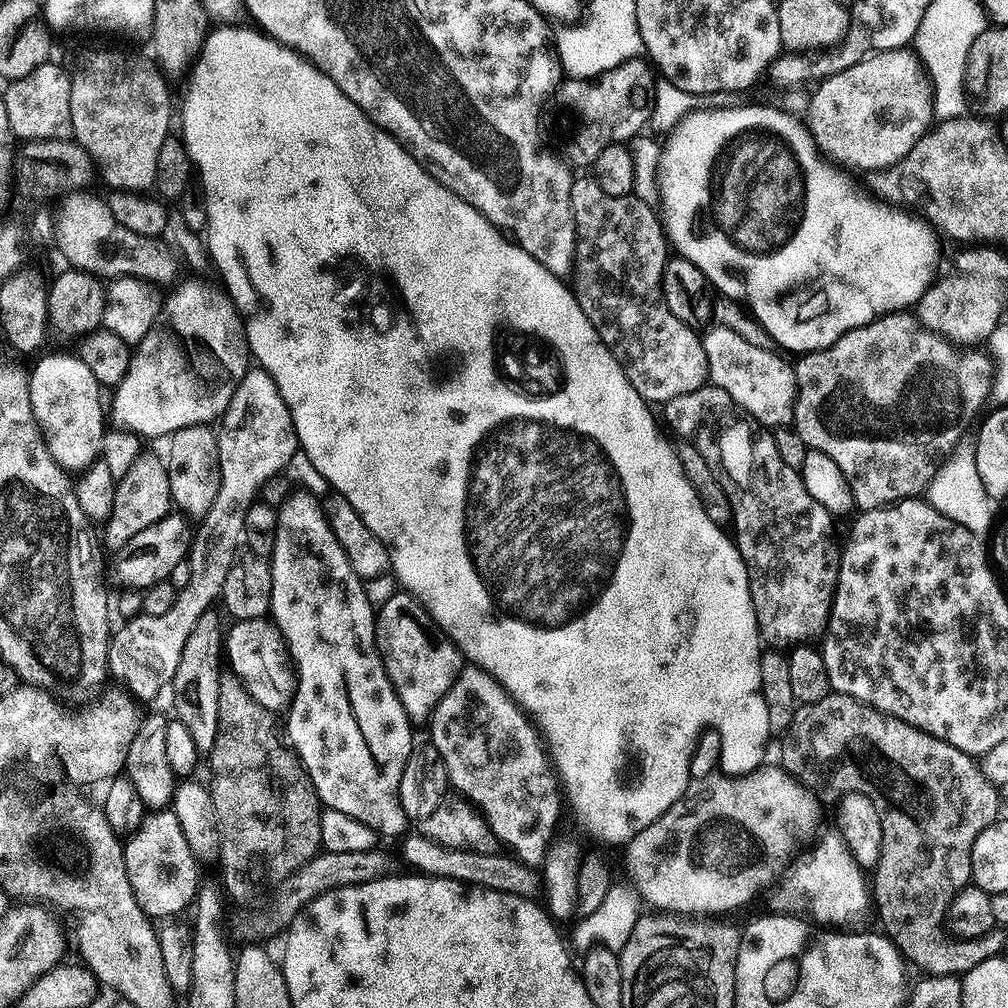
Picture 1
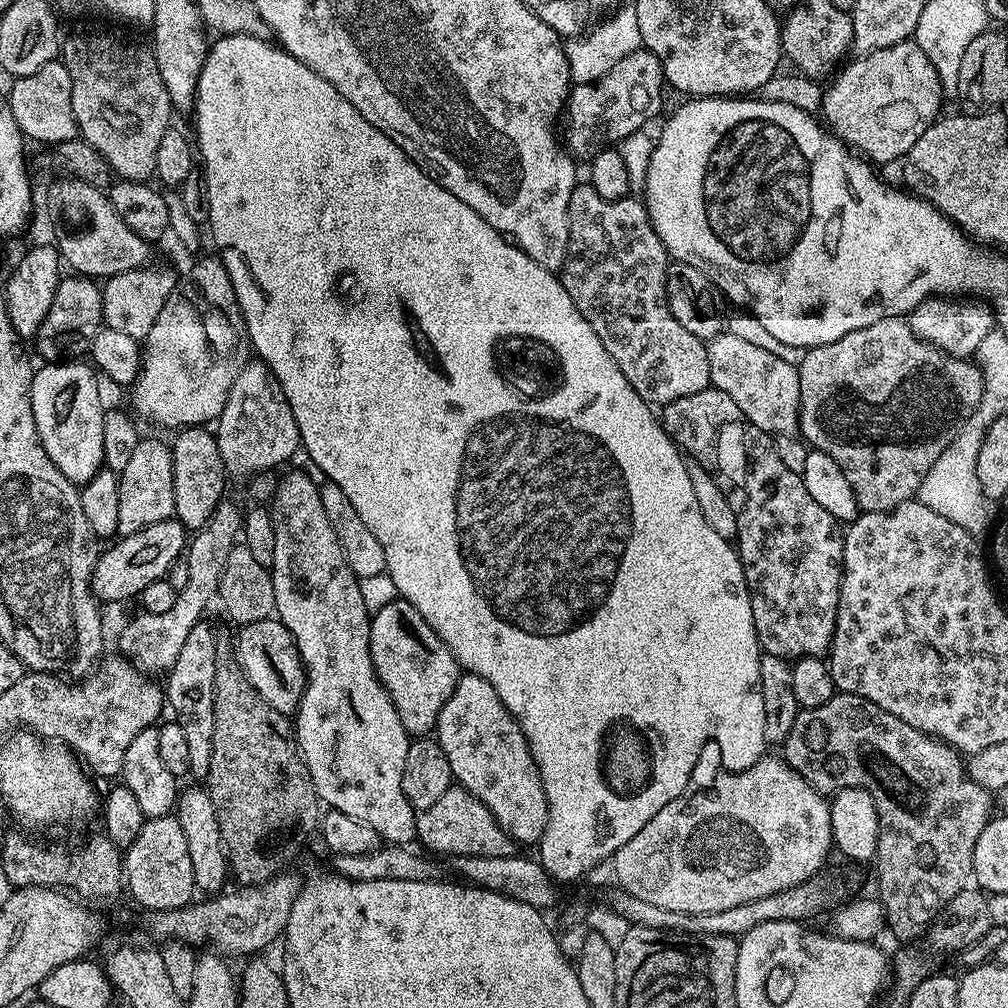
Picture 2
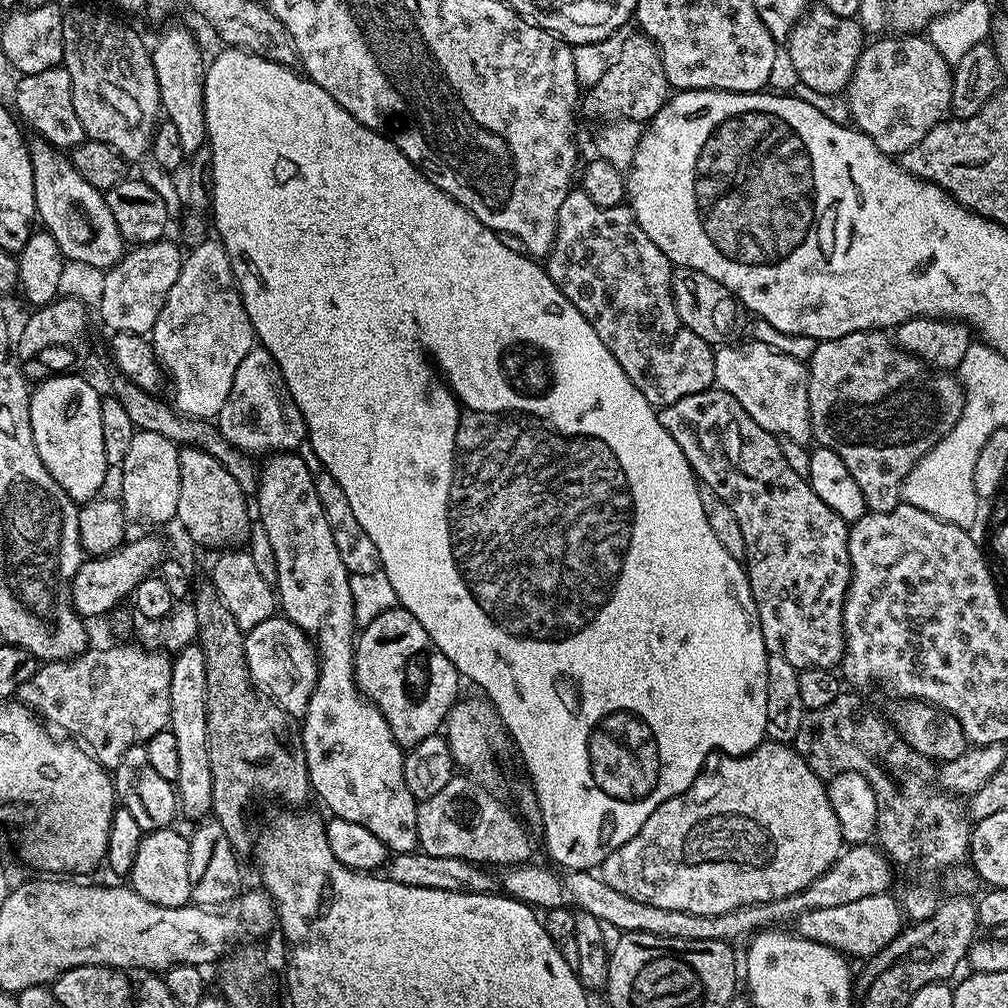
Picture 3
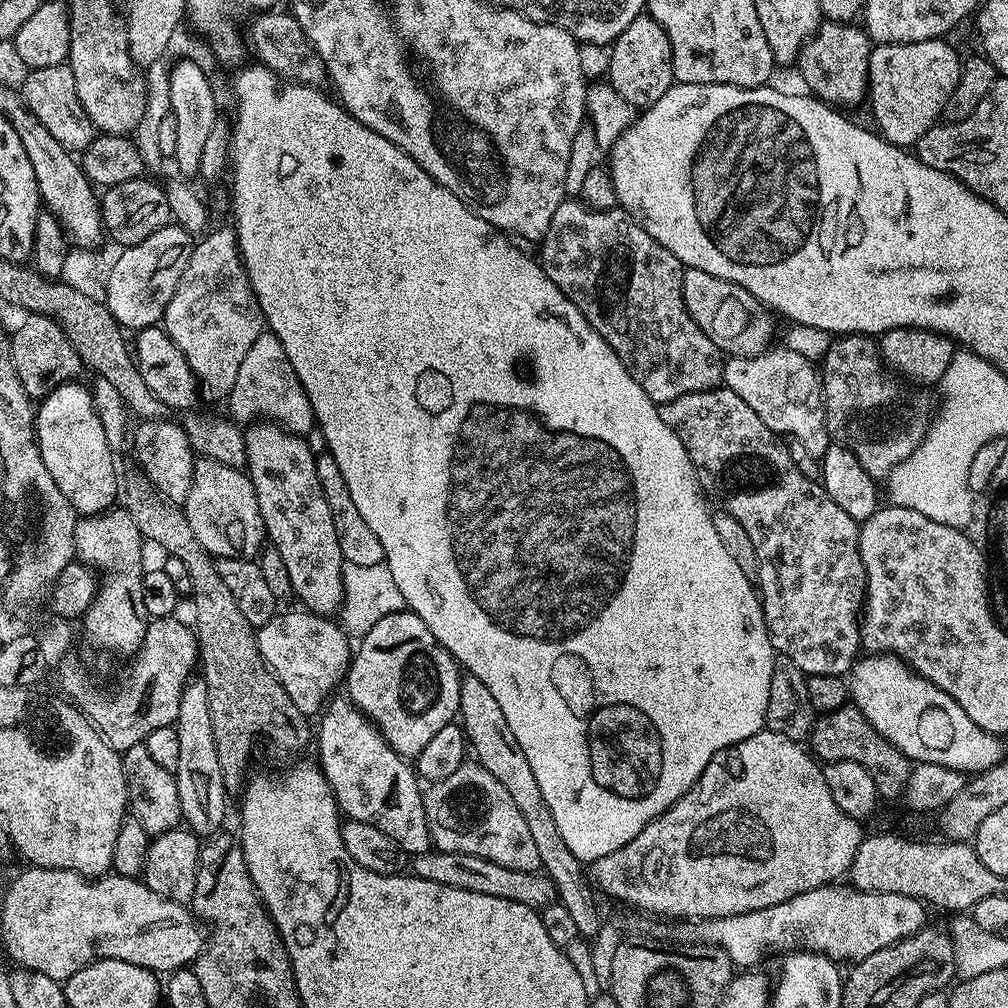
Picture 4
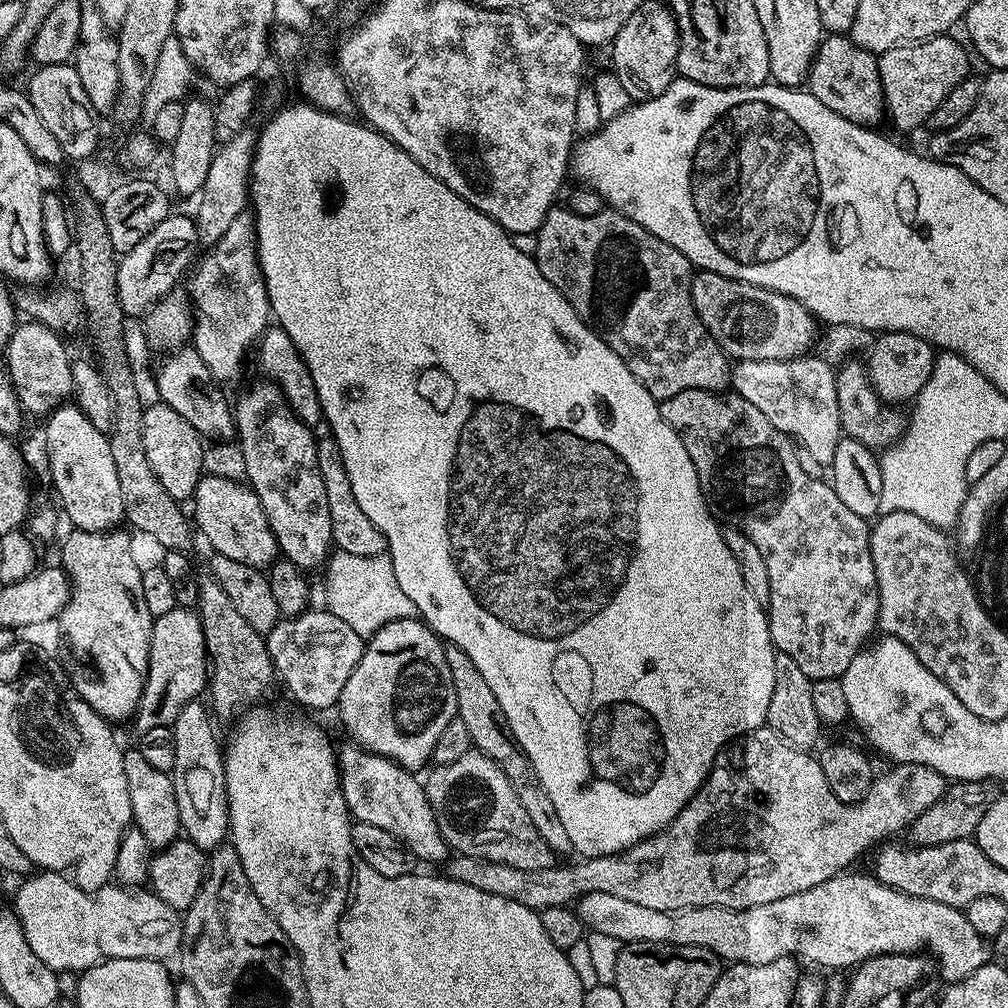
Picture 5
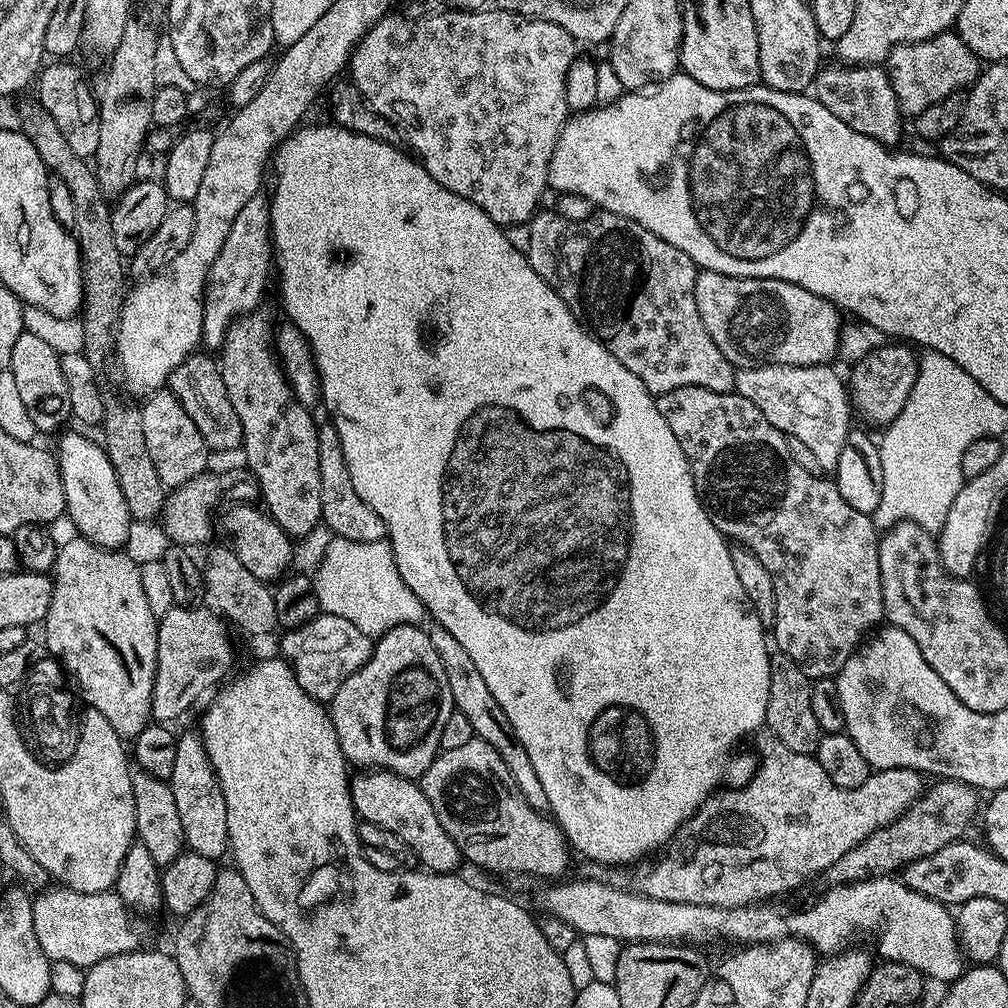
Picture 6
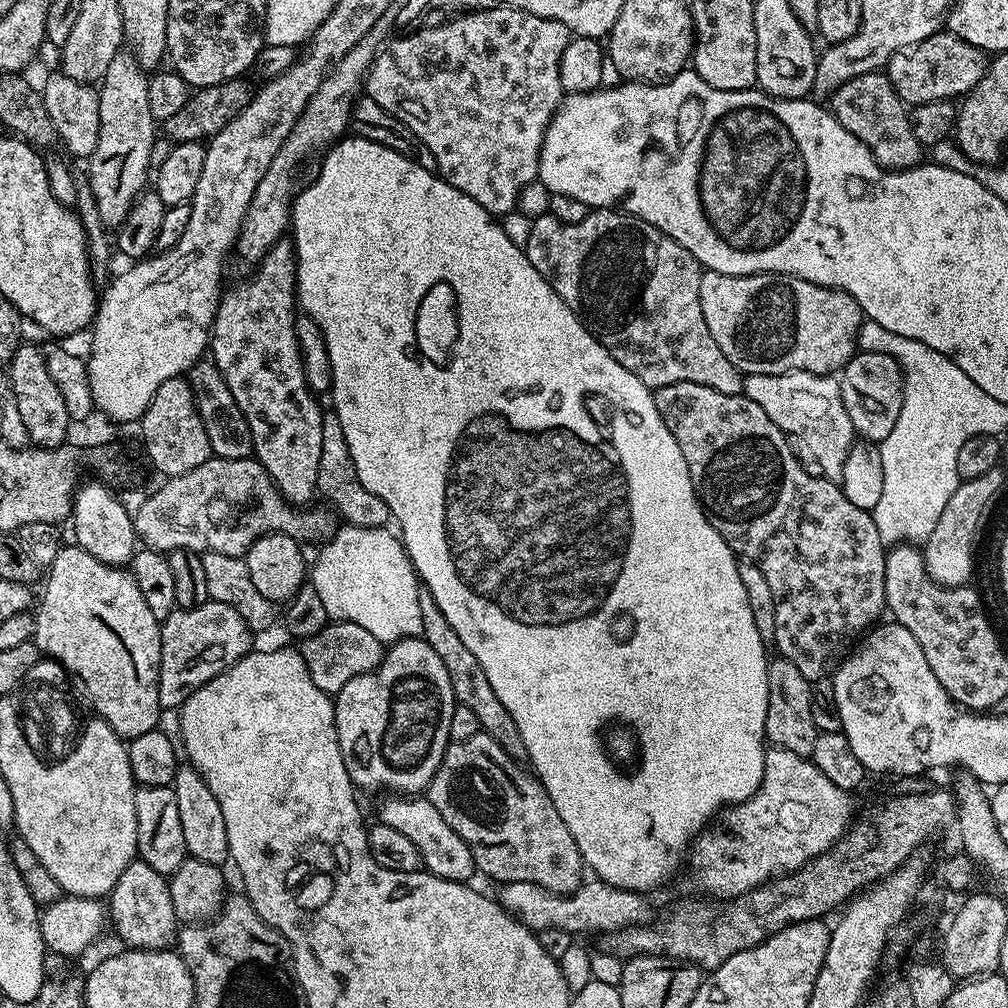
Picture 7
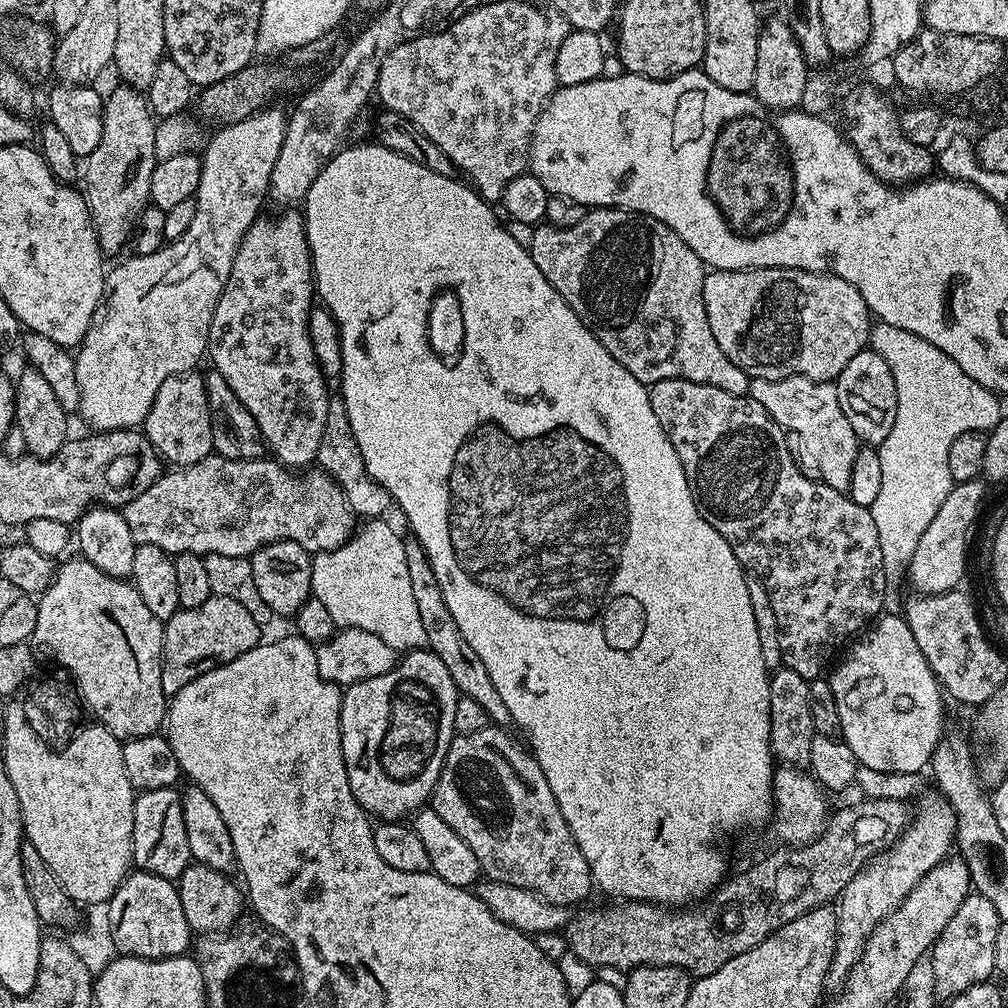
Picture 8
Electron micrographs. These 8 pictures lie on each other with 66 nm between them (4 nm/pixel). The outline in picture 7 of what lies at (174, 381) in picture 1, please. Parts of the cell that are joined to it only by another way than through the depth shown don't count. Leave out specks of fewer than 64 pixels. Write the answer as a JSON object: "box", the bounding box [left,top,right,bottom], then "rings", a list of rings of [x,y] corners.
{"box":[234,42,377,266],"rings":[[[365,42],[354,46],[354,50],[350,50],[350,54],[342,58],[339,69],[331,72],[322,82],[322,86],[318,86],[314,98],[310,98],[298,122],[294,122],[294,130],[290,130],[278,154],[274,154],[274,162],[270,162],[266,174],[262,174],[262,182],[258,182],[258,190],[254,190],[254,198],[250,198],[250,206],[246,210],[246,218],[240,227],[234,249],[235,255],[240,255],[249,266],[259,264],[273,245],[282,239],[289,227],[292,201],[298,191],[296,171],[299,170],[300,163],[311,152],[320,154],[331,148],[349,131],[352,123],[352,107],[355,106],[365,87],[368,65],[376,59],[377,51],[377,45]]]}

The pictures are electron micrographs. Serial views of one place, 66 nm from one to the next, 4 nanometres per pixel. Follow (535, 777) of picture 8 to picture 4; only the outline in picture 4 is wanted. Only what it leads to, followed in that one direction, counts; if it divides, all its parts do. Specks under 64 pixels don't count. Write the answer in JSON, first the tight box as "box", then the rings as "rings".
{"box":[423,762,541,871],"rings":[[[466,762],[454,774],[431,781],[423,794],[432,843],[441,853],[474,854],[510,870],[541,871],[538,849],[534,847],[526,818],[522,818],[518,806],[514,806],[514,798],[510,798],[506,786],[490,770],[475,762]]]}

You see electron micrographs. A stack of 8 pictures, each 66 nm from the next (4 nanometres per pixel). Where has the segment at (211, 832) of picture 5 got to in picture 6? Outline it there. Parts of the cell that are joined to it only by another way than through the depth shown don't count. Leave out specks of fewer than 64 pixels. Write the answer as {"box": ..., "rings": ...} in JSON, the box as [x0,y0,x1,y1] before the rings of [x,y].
{"box":[170,731,229,862],"rings":[[[199,731],[180,732],[176,741],[177,756],[174,758],[174,774],[170,781],[174,802],[178,805],[178,818],[182,818],[182,830],[184,831],[184,843],[189,849],[202,858],[210,858],[214,862],[219,861],[219,856],[229,851],[228,831],[226,830],[226,798],[222,798],[220,783],[216,772],[212,768],[210,758],[206,754]]]}

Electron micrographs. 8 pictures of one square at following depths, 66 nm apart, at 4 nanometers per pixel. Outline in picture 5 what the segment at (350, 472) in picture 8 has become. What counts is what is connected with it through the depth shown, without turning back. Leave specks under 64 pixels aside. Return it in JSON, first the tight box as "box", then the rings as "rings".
{"box":[316,434,388,558],"rings":[[[330,434],[321,435],[316,441],[318,454],[318,470],[322,474],[322,486],[326,486],[326,506],[330,506],[330,530],[333,545],[339,551],[348,554],[359,554],[362,558],[385,555],[388,539],[362,514],[362,506],[354,498],[354,490],[350,487],[350,478],[346,474],[346,466],[342,462],[342,454],[338,450],[338,442]]]}

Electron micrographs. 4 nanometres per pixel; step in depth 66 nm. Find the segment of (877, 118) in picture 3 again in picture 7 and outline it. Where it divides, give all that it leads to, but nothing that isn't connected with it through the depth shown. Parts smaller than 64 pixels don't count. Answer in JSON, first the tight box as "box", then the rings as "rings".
{"box":[886,30,989,106],"rings":[[[941,30],[916,45],[906,46],[894,53],[886,65],[886,75],[888,81],[894,86],[894,90],[903,98],[905,105],[915,106],[935,100],[963,97],[971,92],[972,87],[984,76],[989,63],[989,57],[983,50],[970,46],[970,42],[958,38],[950,31]]]}

